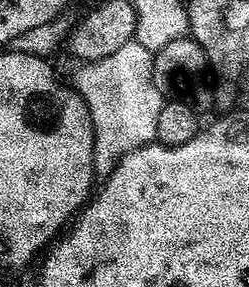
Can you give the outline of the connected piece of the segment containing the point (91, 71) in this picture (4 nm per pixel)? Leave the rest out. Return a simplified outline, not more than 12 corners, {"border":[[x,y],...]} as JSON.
{"border":[[126,43],[73,79],[110,175],[156,142],[165,96],[152,48]]}

